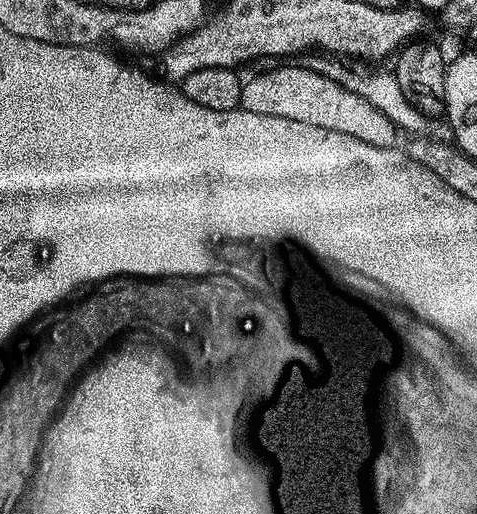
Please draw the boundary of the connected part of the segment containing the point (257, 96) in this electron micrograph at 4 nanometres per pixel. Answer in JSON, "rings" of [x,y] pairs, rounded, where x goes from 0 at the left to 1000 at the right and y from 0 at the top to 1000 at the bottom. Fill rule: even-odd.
{"rings":[[[570,132],[564,140],[545,140],[509,158],[501,208],[532,222],[566,222],[583,230],[616,230],[616,237],[642,237],[642,245],[675,245],[675,253],[700,253],[709,261],[725,261],[734,268],[751,268],[751,276],[767,276],[786,288],[830,288],[832,243],[824,241],[801,214],[792,214],[767,191],[719,171],[706,156],[694,156],[677,138],[652,140],[646,132]]]}

